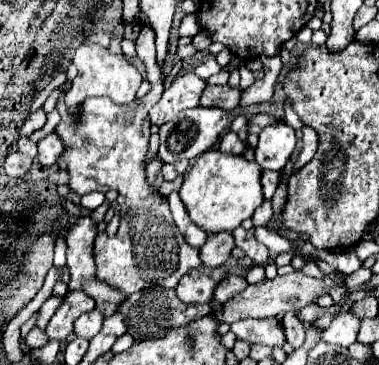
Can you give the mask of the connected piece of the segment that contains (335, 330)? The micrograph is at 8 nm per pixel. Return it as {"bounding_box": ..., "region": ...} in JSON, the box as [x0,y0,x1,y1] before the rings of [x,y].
{"bounding_box":[324,309,362,347],"region":[[[346,309],[346,311],[338,313],[334,317],[334,321],[330,323],[330,327],[324,331],[324,341],[332,343],[332,345],[350,347],[352,343],[356,343],[360,325],[362,325],[362,319],[354,311]]]}

